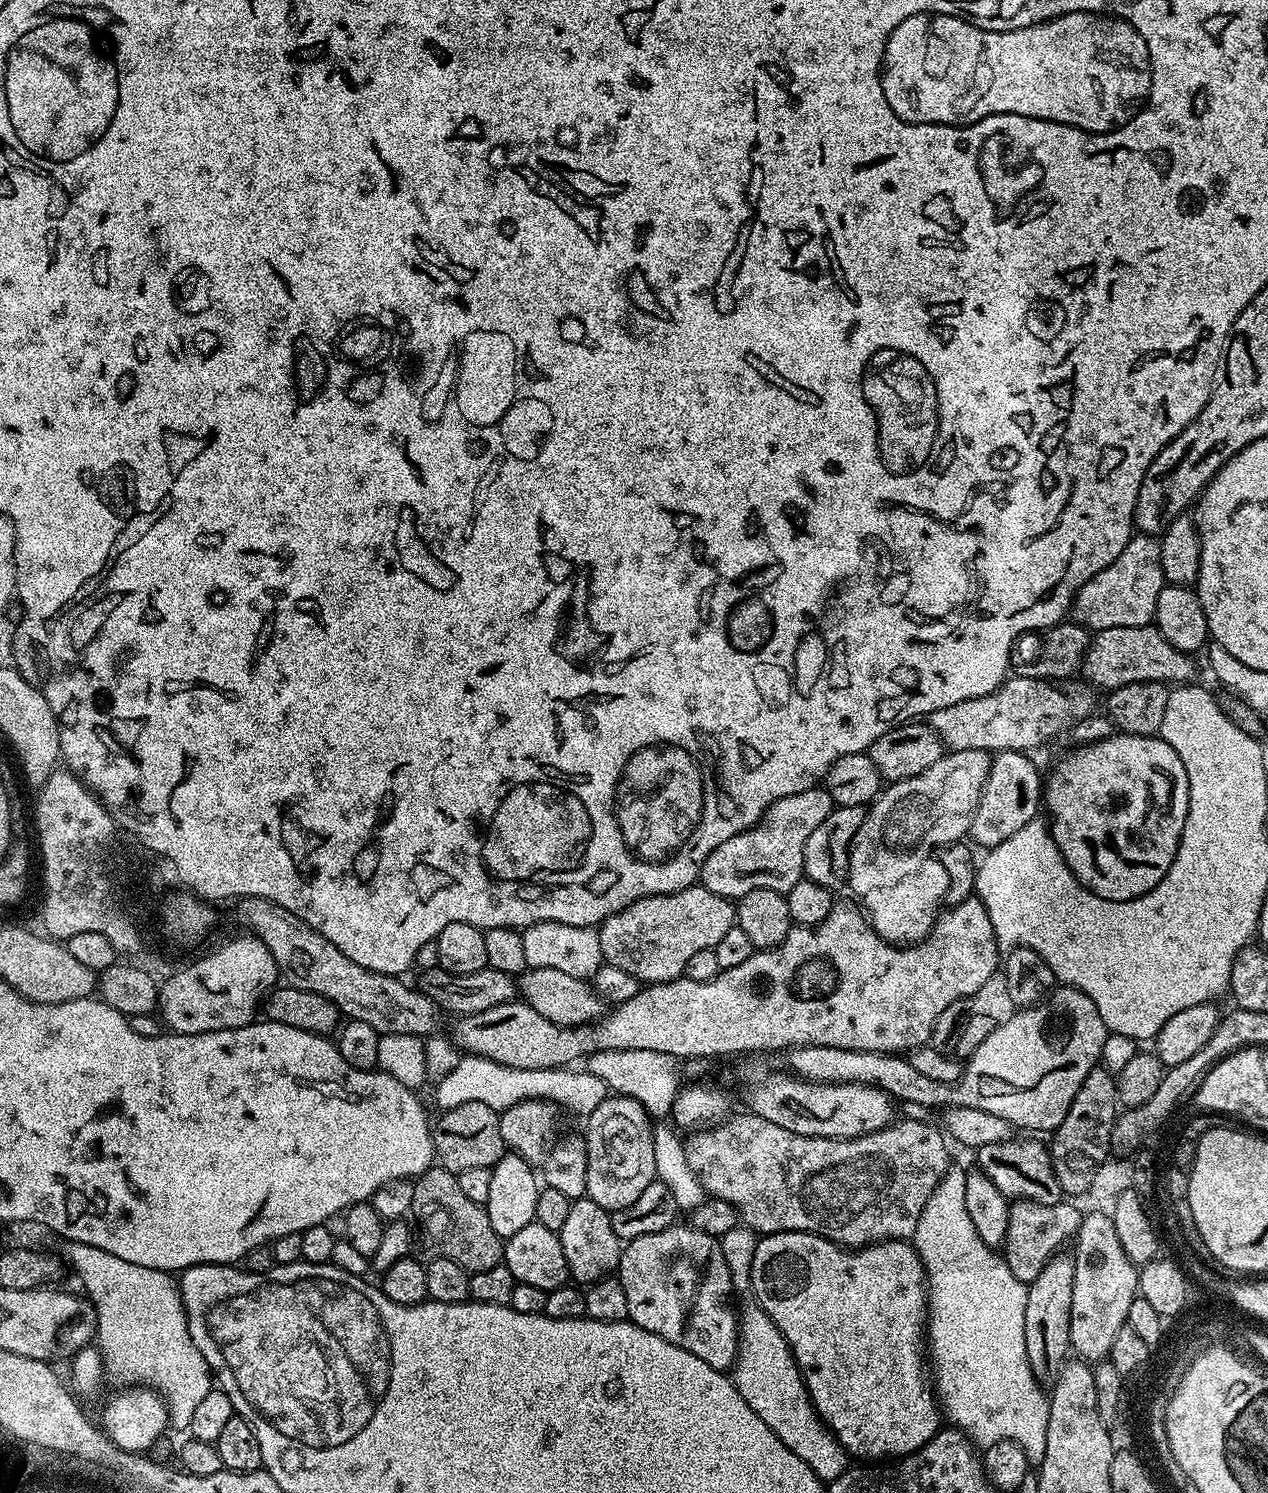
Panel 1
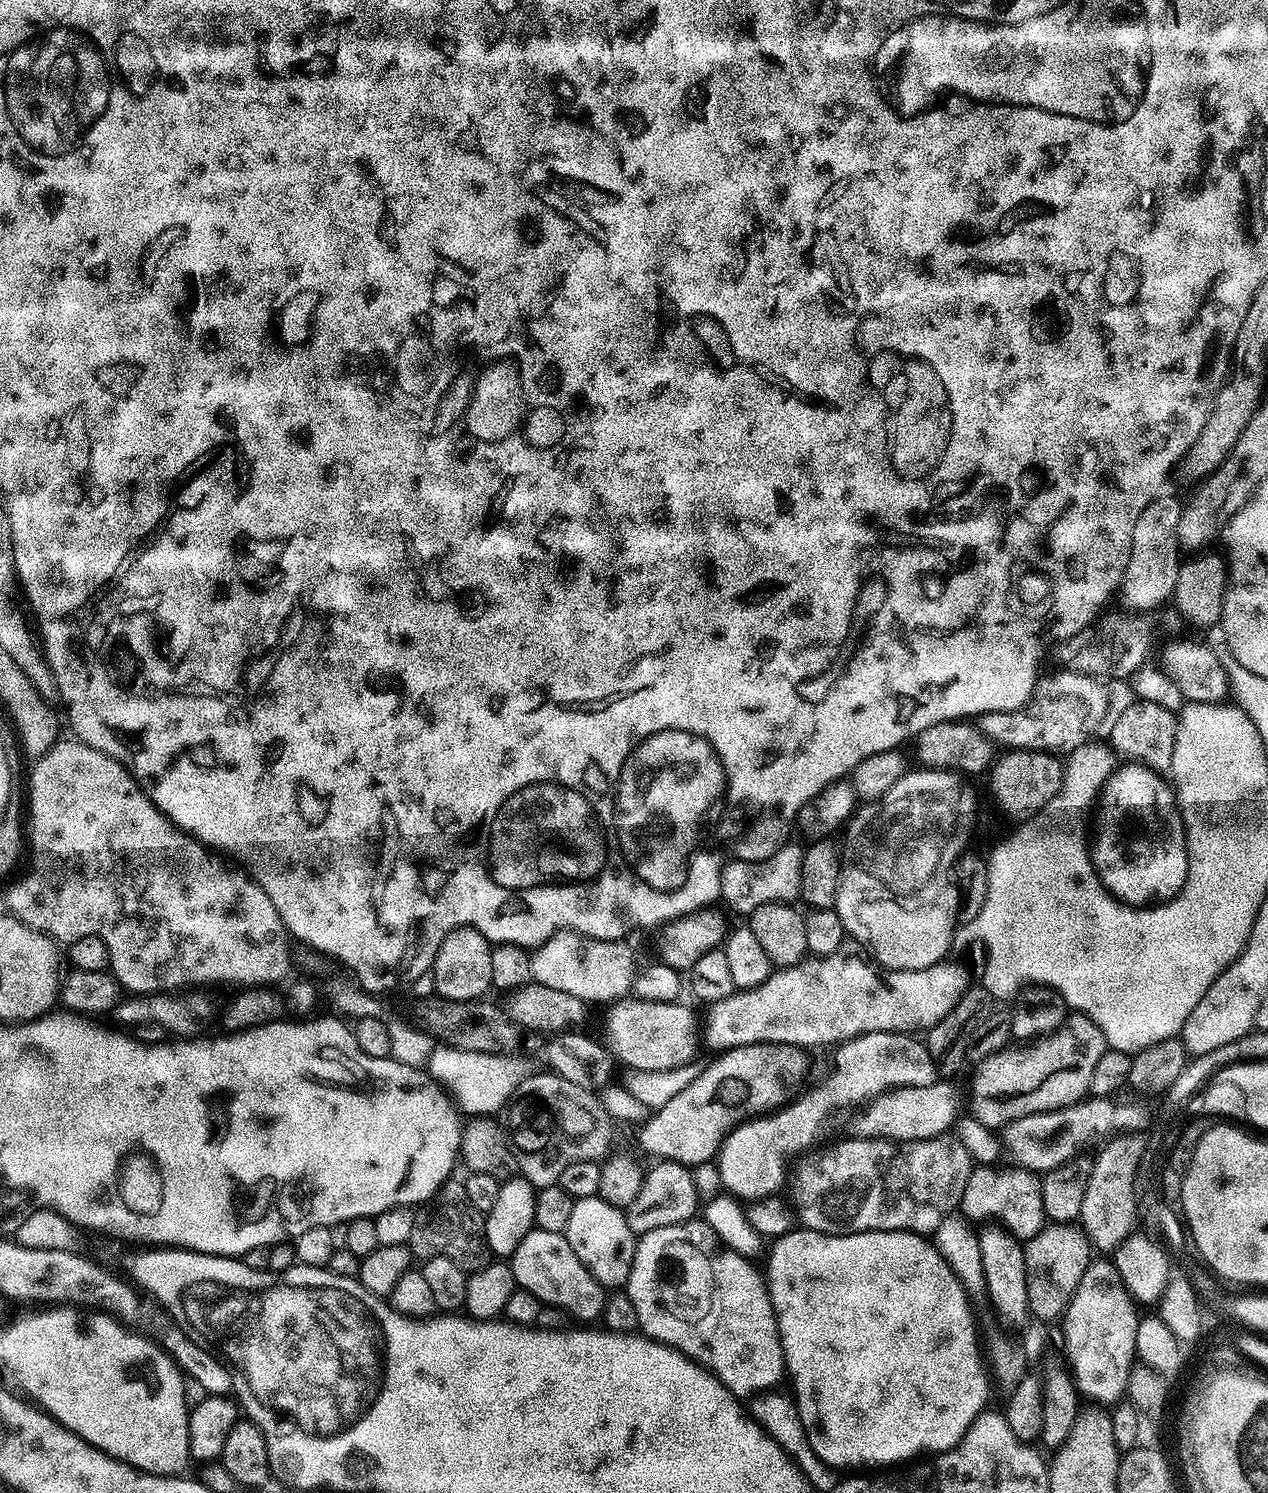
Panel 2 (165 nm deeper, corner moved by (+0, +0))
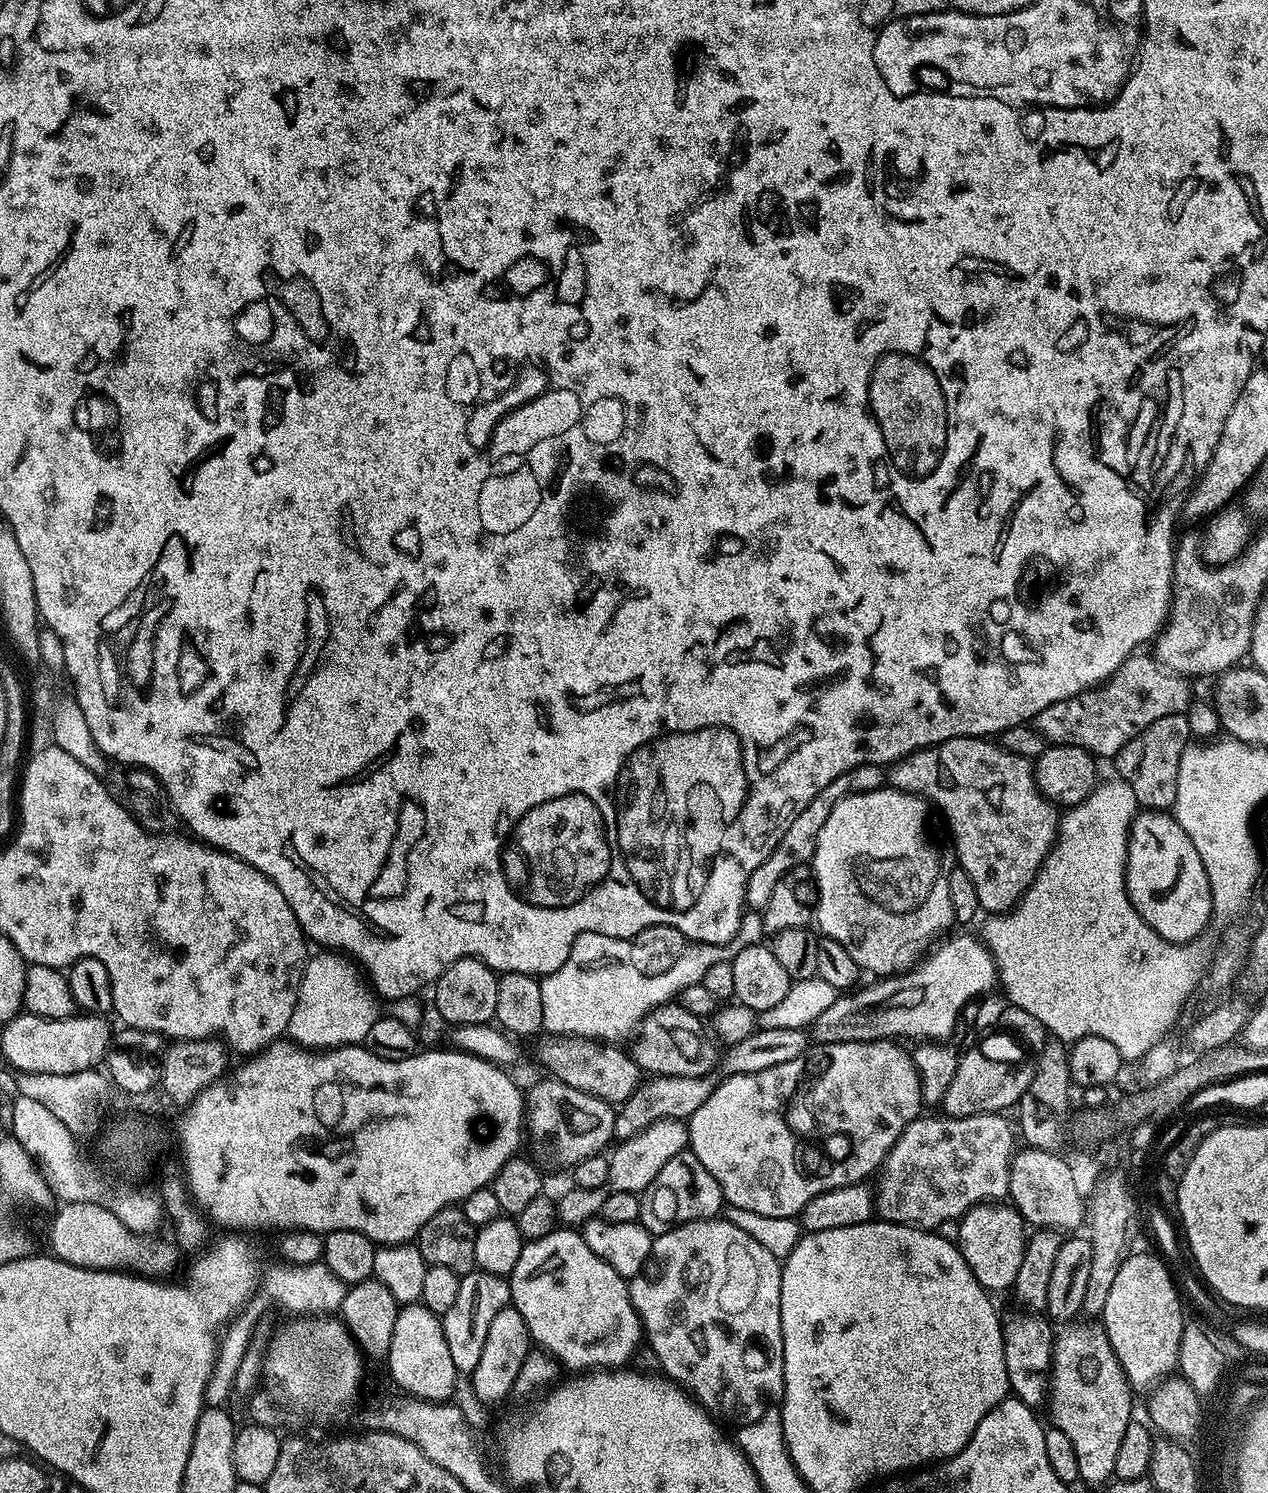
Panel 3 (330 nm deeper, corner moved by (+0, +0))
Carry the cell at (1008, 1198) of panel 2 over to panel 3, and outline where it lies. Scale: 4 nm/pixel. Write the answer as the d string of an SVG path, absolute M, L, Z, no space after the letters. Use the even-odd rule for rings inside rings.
M985 1202L975 1204L958 1221L960 1234L958 1247L962 1258L972 1268L974 1278L989 1293L997 1294L1003 1288L1011 1289L1018 1278L1018 1266L1022 1266L1026 1243L1026 1223L1023 1217L1008 1202Z

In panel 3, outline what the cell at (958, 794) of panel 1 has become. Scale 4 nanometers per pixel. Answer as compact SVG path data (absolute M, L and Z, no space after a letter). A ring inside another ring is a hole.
M885 786L873 792L854 792L842 798L830 810L822 830L818 830L816 853L810 861L814 877L817 902L814 907L814 924L823 935L842 942L850 958L863 971L872 971L877 978L899 974L915 965L929 951L926 942L908 944L940 924L948 929L954 922L948 918L950 900L950 860L944 857L928 829L929 801L922 796Z

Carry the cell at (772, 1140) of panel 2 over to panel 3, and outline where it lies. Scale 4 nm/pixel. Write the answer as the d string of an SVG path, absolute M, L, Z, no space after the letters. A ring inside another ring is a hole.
M890 1039L823 1045L825 1065L822 1068L822 1076L811 1083L806 1098L806 1112L813 1120L820 1117L820 1112L822 1112L822 1118L832 1116L834 1118L832 1126L838 1126L838 1132L834 1134L840 1140L840 1144L826 1142L828 1143L826 1150L832 1150L832 1154L830 1152L826 1154L830 1156L830 1162L828 1158L826 1160L822 1158L822 1172L826 1174L820 1176L822 1180L818 1184L808 1174L800 1174L798 1178L792 1164L786 1162L786 1160L792 1160L790 1140L780 1124L766 1126L766 1114L764 1114L766 1110L762 1110L766 1106L766 1100L764 1098L756 1100L754 1096L754 1092L758 1092L760 1080L750 1078L750 1074L723 1077L710 1098L687 1118L688 1148L696 1155L698 1162L702 1162L706 1170L710 1170L710 1175L714 1177L714 1182L718 1182L725 1201L729 1205L742 1207L744 1210L750 1210L754 1214L765 1215L768 1218L799 1217L803 1207L812 1198L817 1198L818 1194L867 1181L867 1176L871 1177L884 1163L894 1142L898 1142L902 1130L906 1130L908 1123L921 1115L924 1099L920 1093L920 1075L916 1069L916 1063L912 1060L909 1049L899 1048L896 1044L899 1043L895 1039ZM822 1088L828 1090L830 1094L824 1094L824 1104L820 1108L816 1102L816 1092L820 1092ZM828 1106L832 1114L826 1112ZM834 1146L838 1148L834 1150Z

